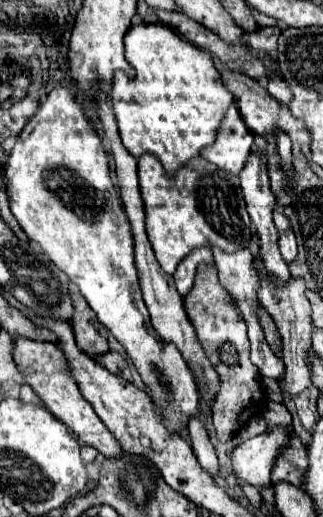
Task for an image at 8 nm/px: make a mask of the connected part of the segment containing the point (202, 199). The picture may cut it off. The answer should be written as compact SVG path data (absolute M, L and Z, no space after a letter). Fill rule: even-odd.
M148 154L138 160L138 180L140 180L140 194L144 200L146 232L150 244L162 270L166 274L176 272L174 282L180 296L186 296L190 292L200 264L208 266L214 264L212 250L196 250L196 248L216 246L222 252L232 254L250 244L252 240L250 218L246 212L244 196L240 194L238 176L224 174L224 170L216 170L216 166L204 162L204 158L194 158L194 162L184 166L184 170L176 174L176 178L168 178L160 162L156 162L156 158Z

